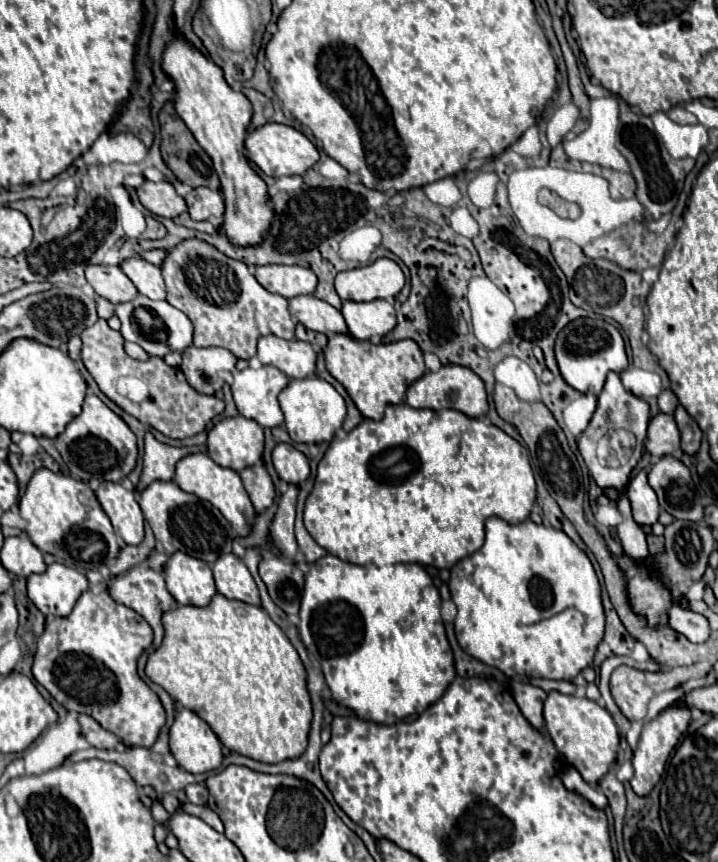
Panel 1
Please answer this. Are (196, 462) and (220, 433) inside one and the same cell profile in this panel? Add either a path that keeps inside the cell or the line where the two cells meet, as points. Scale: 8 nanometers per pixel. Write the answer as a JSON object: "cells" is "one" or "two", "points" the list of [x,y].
{"cells":"two","points":[[206,453],[221,467],[228,467],[233,469],[233,471],[239,472]]}

